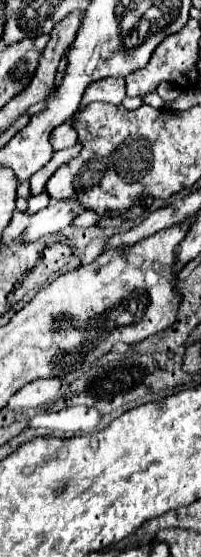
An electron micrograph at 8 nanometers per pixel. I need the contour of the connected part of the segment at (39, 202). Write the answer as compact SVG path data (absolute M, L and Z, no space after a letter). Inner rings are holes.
M40 193L38 197L28 199L28 211L26 211L26 213L34 215L34 213L38 213L40 209L44 209L48 203L50 203L50 195L48 195L48 193Z

